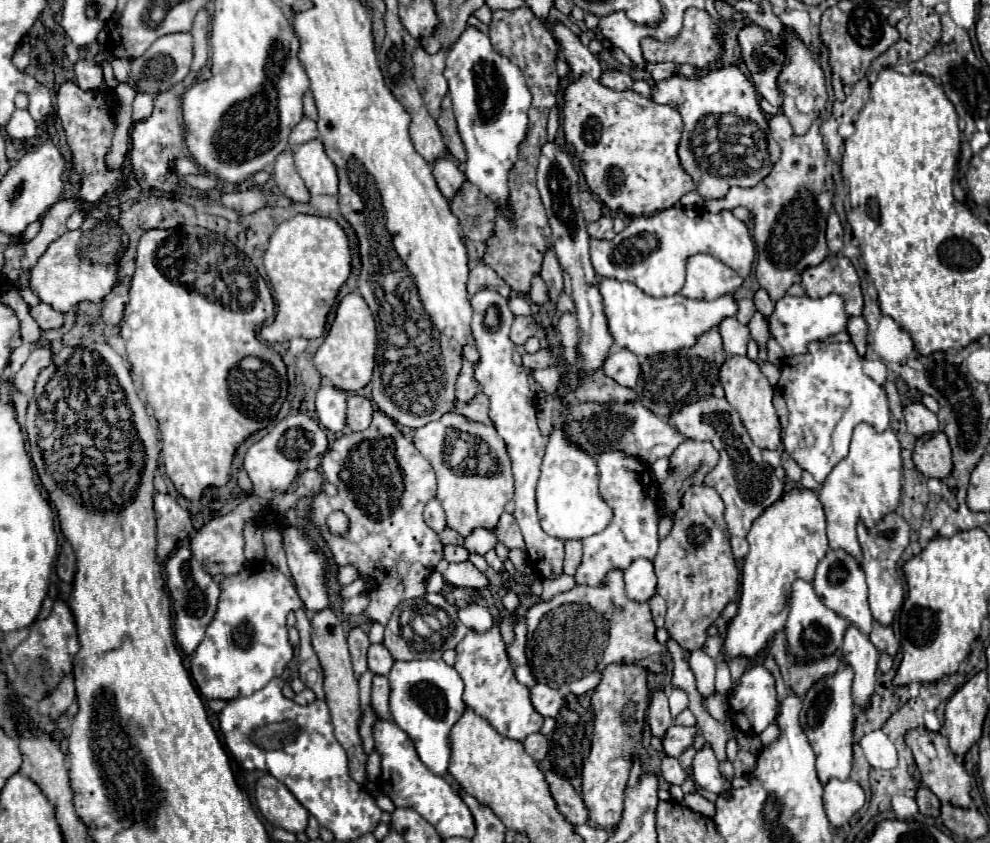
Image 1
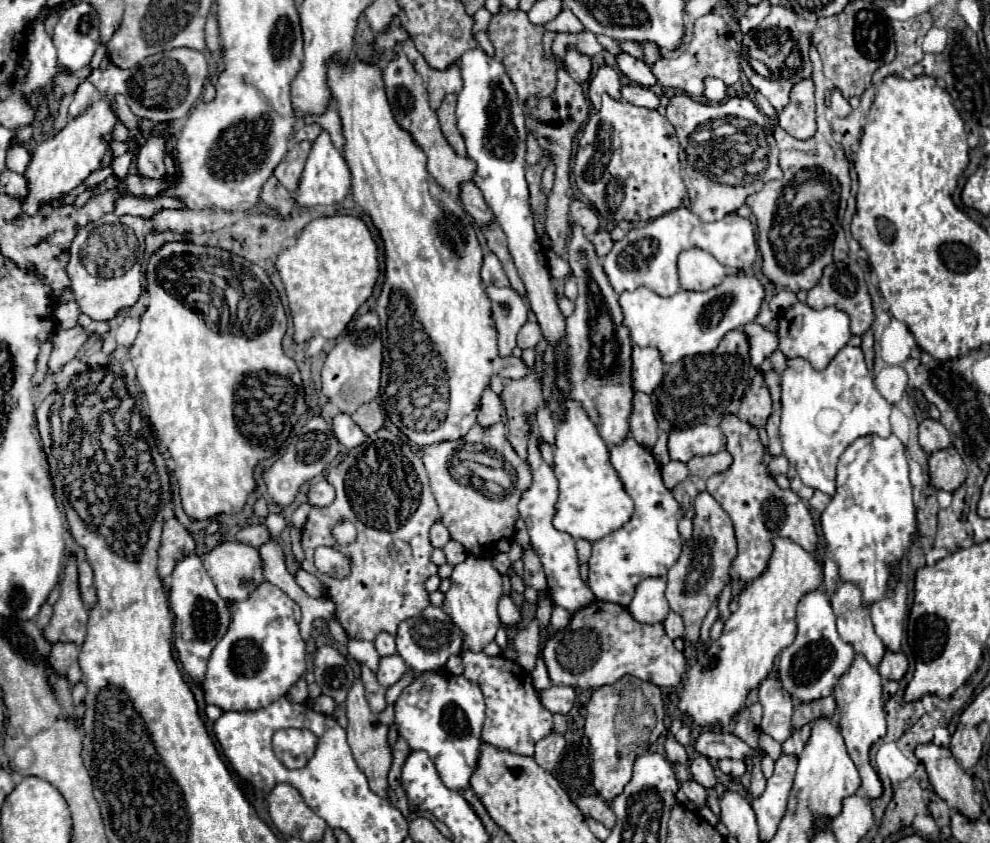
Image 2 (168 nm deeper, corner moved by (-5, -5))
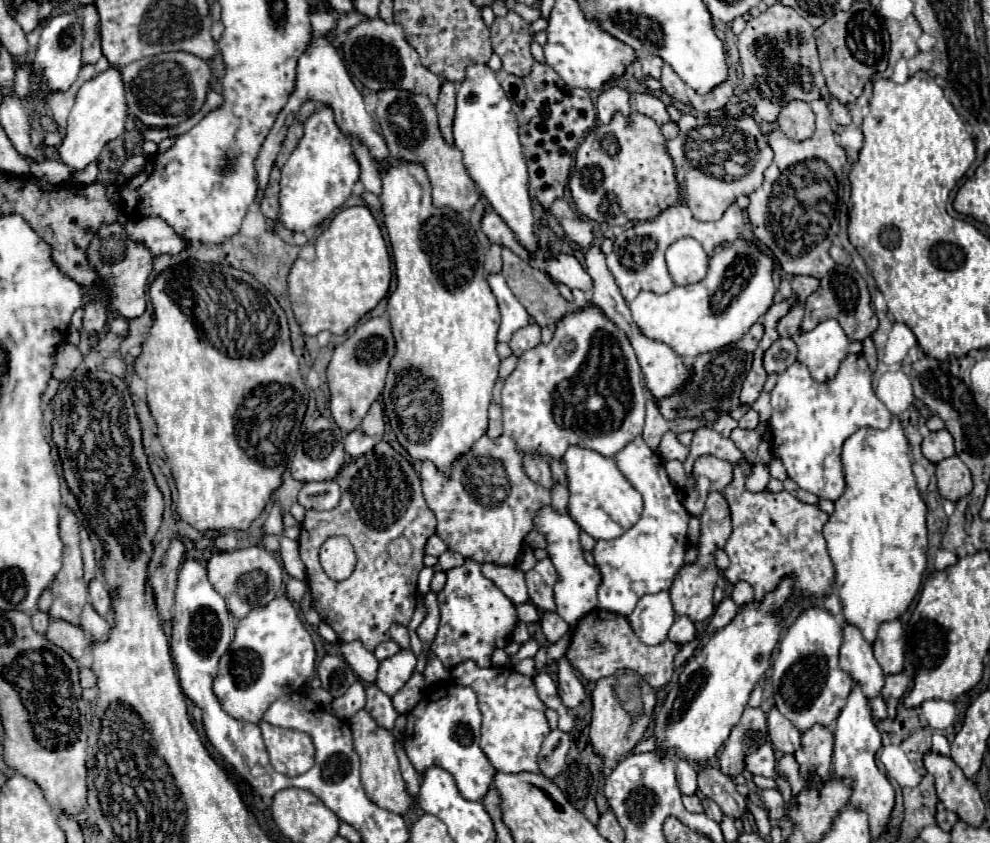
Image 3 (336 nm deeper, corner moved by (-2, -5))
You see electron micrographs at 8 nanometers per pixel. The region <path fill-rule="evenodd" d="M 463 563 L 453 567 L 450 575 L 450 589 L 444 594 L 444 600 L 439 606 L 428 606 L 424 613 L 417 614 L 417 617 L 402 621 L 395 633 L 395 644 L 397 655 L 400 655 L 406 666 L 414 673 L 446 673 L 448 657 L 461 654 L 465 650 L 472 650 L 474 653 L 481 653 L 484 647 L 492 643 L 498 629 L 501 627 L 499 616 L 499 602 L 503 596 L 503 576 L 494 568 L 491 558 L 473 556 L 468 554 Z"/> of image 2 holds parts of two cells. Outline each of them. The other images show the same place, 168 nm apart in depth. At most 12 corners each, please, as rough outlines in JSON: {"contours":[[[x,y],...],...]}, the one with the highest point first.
{"contours":[[[491,558],[453,567],[441,608],[481,653],[501,627],[503,576]],[[439,606],[402,621],[397,655],[414,673],[446,673],[463,633]]]}

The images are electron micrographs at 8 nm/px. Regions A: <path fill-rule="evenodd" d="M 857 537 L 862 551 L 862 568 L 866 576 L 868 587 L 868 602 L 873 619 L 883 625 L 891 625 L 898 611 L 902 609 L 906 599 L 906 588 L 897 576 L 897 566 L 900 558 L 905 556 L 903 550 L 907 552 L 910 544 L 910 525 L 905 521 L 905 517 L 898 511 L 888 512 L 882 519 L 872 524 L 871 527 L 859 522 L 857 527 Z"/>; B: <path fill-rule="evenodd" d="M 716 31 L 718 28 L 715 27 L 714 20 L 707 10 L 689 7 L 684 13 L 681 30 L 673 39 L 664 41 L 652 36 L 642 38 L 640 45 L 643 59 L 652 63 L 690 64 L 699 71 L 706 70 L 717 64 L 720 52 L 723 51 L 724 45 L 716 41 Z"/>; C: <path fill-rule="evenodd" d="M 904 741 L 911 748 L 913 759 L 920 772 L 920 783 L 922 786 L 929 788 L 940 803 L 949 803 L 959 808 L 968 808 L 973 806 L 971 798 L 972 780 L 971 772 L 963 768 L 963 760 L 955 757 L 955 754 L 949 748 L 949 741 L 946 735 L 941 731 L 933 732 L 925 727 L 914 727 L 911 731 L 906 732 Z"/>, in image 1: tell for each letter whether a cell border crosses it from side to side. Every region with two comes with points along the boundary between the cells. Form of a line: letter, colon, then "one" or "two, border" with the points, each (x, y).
A: one
B: one
C: one

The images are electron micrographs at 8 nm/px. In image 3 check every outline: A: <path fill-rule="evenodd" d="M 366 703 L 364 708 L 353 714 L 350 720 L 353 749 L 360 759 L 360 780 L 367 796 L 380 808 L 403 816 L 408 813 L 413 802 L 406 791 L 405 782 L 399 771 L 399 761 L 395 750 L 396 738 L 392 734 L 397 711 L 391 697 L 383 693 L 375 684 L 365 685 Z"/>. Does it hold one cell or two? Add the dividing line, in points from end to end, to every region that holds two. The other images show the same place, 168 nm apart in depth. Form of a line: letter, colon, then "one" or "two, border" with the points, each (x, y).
A: two, border (364, 707), (378, 724), (390, 730)

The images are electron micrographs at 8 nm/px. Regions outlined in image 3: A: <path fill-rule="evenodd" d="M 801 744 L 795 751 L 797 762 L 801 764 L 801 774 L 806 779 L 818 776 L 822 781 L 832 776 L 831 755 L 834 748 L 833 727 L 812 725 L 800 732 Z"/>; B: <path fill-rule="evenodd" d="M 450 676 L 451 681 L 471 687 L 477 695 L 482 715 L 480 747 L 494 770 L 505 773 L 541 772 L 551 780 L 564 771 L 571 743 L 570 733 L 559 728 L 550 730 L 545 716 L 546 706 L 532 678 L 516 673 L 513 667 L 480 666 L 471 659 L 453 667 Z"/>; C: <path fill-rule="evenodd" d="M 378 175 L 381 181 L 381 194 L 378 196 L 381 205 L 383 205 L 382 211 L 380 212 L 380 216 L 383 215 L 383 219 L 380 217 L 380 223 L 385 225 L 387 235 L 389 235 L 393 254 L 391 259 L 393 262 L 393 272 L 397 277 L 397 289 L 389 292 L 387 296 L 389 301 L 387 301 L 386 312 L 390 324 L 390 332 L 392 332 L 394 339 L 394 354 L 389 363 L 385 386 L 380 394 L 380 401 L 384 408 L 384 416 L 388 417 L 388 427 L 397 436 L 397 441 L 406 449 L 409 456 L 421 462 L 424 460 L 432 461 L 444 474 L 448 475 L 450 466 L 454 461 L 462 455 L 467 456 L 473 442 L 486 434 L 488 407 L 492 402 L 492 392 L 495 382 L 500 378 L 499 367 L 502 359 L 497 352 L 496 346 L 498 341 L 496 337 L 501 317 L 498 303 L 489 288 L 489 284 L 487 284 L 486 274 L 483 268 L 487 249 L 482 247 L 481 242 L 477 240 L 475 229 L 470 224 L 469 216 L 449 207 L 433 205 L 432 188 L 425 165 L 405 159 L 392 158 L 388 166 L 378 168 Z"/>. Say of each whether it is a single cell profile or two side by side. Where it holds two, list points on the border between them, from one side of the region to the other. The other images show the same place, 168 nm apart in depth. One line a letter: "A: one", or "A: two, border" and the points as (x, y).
A: one
B: two, border (550, 730), (540, 744), (536, 757), (540, 771)
C: one

